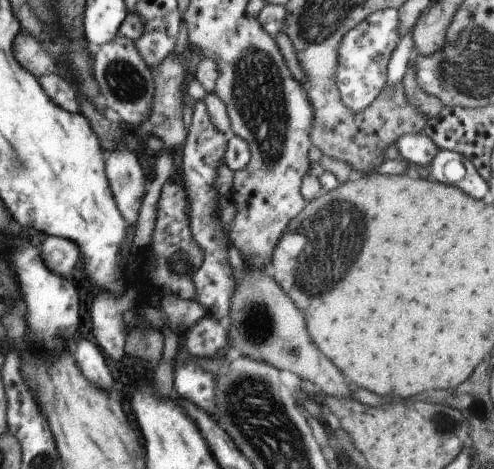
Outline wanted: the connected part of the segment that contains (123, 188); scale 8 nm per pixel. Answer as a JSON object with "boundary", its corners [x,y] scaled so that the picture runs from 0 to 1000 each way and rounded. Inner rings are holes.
{"boundary":[[[237,311],[221,328],[221,388],[229,388],[229,414],[237,414],[237,435],[245,439],[245,456],[261,482],[273,482],[277,452],[291,412],[289,394],[296,392],[289,362],[281,352],[273,326],[259,322],[253,311]]]}

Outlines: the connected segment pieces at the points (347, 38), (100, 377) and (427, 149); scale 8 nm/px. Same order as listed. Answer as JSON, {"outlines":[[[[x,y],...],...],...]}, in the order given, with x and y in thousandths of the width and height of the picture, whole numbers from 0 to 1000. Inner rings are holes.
{"outlines":[[[[781,19],[755,26],[717,60],[711,60],[684,92],[678,188],[692,224],[721,243],[747,226],[779,183],[781,143],[806,90],[802,58],[806,26]]],[[[160,725],[148,755],[156,755],[156,780],[164,780],[164,797],[172,797],[180,814],[192,814],[192,823],[204,823],[209,832],[225,827],[229,806],[221,802],[217,776],[192,733]]],[[[854,281],[808,290],[798,307],[816,341],[862,358],[872,350],[877,333],[891,322]]]]}

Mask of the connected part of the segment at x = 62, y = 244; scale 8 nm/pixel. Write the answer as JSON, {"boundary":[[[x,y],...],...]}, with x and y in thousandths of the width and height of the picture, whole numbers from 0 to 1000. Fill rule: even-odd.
{"boundary":[[[95,503],[83,516],[83,554],[103,580],[132,593],[144,580],[144,571],[156,563],[160,537],[156,525],[140,512]]]}

